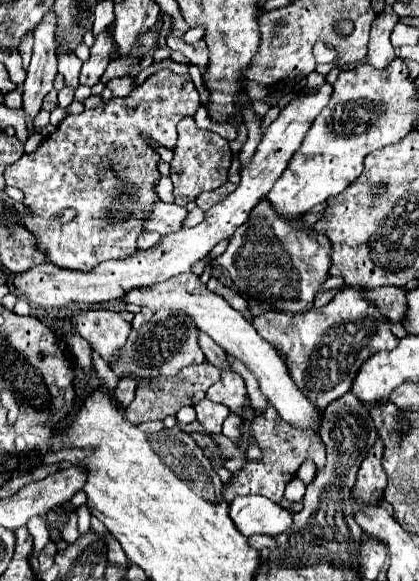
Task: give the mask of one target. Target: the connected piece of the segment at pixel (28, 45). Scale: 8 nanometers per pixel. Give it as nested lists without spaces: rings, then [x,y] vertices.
[[[36,28],[30,30],[25,36],[23,42],[19,46],[19,50],[22,57],[23,68],[27,68],[31,61],[32,50],[34,45],[33,32]]]

